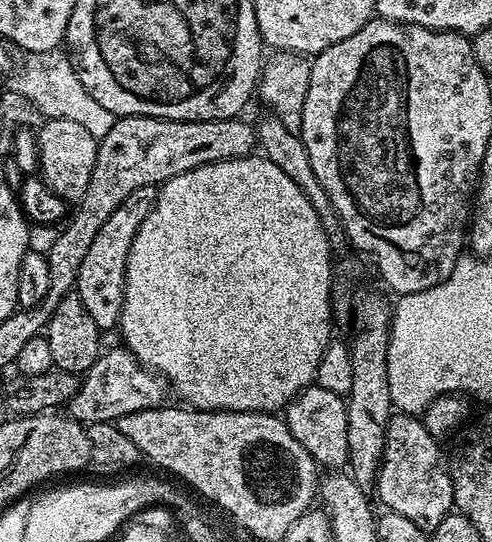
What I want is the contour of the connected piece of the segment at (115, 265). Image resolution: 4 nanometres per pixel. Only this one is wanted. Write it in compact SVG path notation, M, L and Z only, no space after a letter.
M145 185L140 191L132 191L128 199L104 222L104 227L96 231L96 239L92 239L92 248L87 252L84 263L80 263L80 271L76 275L74 289L92 315L92 323L96 323L99 331L107 331L119 324L124 307L124 287L126 286L126 268L128 267L128 253L132 251L132 241L140 231L140 225L154 209L158 198L159 186Z

